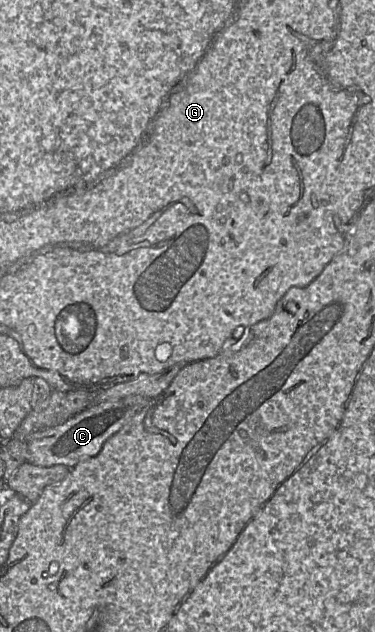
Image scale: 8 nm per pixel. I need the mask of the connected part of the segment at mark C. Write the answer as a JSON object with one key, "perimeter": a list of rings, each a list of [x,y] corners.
{"perimeter":[[[129,395],[118,400],[92,404],[60,425],[31,433],[24,440],[28,449],[28,461],[43,467],[61,464],[72,468],[80,461],[96,456],[105,441],[145,408],[150,399],[142,395]]]}

